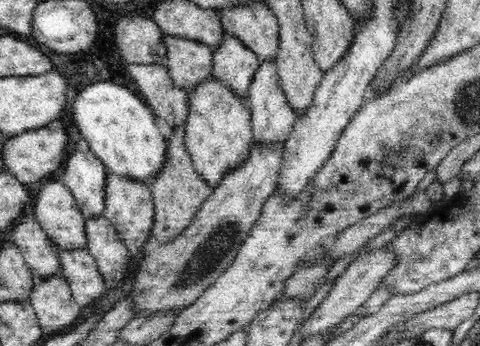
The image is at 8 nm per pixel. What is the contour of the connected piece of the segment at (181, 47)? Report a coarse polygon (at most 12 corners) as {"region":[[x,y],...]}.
{"region":[[163,36],[166,68],[185,91],[213,76],[213,48]]}

